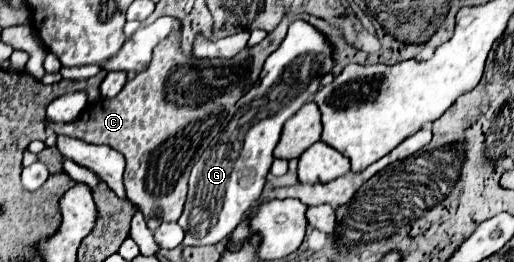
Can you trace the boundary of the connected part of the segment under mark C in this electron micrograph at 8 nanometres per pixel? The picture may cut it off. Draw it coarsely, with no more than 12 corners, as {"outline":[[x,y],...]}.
{"outline":[[291,18],[231,60],[181,33],[113,100],[45,128],[127,160],[149,230],[179,220],[193,164]]}

